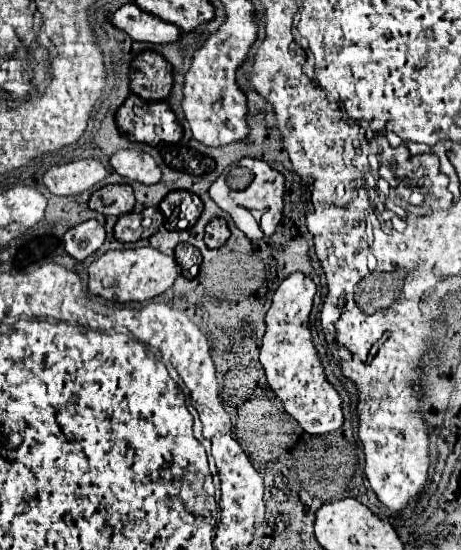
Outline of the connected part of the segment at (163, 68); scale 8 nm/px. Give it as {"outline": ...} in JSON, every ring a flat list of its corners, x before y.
{"outline":[[140,51,130,63,130,91,138,97,164,101,172,89,172,67,156,51]]}

